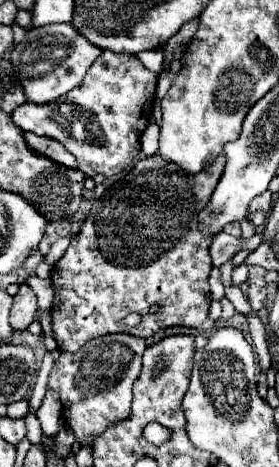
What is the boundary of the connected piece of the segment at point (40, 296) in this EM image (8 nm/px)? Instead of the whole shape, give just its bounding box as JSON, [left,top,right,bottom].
[25,276,53,316]

